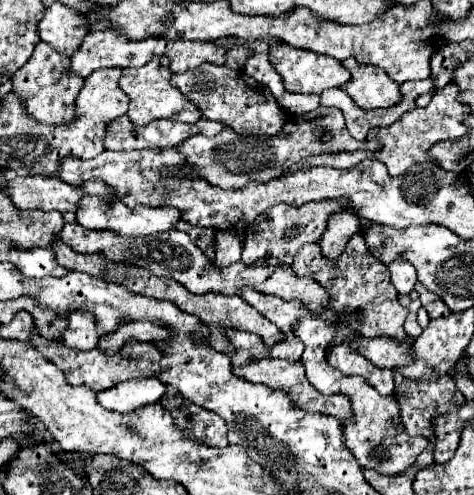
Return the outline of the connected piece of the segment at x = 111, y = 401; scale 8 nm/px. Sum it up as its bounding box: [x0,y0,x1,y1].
[98,378,166,412]

